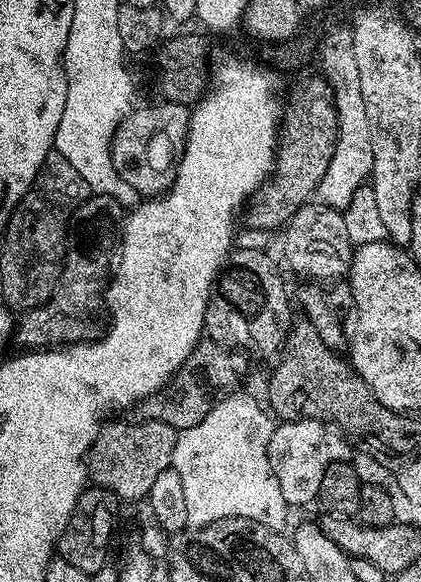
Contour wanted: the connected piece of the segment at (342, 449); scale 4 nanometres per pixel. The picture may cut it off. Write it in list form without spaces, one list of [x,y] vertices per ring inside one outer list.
[[[281,421],[271,435],[267,455],[287,505],[295,507],[316,502],[319,483],[323,483],[323,471],[327,471],[327,467],[336,461],[349,461],[349,449],[350,442],[324,421]]]

